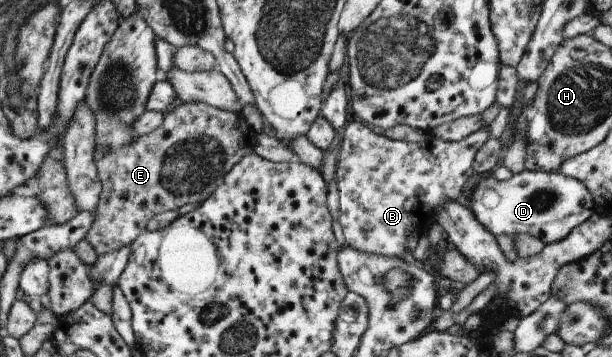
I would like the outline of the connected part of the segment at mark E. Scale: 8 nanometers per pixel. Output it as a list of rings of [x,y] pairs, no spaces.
[[[181,102],[173,110],[163,114],[161,124],[155,130],[134,138],[134,141],[129,146],[123,146],[119,150],[106,153],[100,159],[95,161],[95,168],[97,168],[97,178],[101,180],[101,192],[99,193],[98,203],[96,204],[95,220],[91,224],[91,228],[87,230],[84,238],[91,244],[91,248],[95,251],[96,255],[102,255],[114,250],[119,250],[123,246],[130,246],[131,242],[137,238],[137,235],[145,230],[147,221],[153,218],[156,214],[171,211],[173,208],[183,206],[184,203],[199,203],[199,200],[207,198],[220,182],[223,182],[223,176],[235,162],[239,162],[240,158],[252,152],[252,131],[245,122],[245,118],[239,112],[227,112],[213,106],[209,106],[203,102]]]

